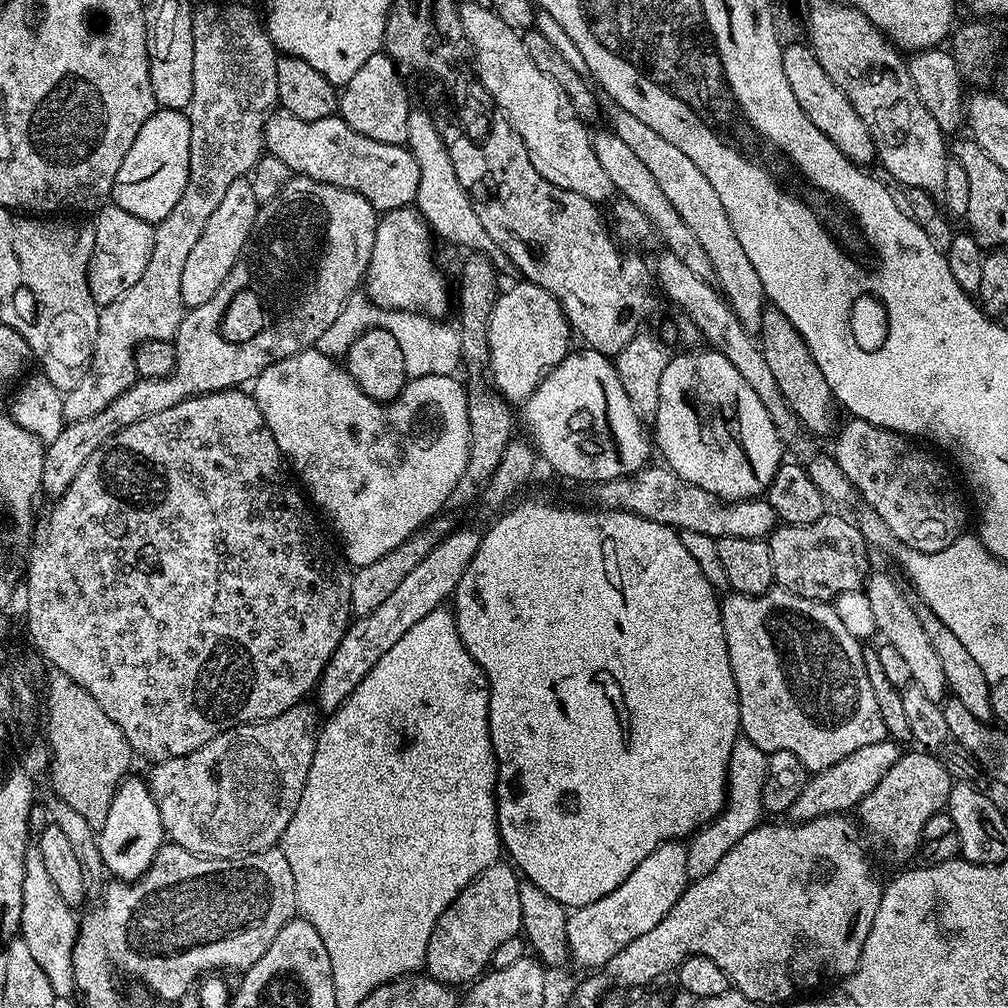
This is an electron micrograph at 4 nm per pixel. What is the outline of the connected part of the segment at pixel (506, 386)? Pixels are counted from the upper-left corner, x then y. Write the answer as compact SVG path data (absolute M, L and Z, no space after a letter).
M521 282L510 293L497 295L488 323L488 342L492 359L490 379L496 391L508 402L527 400L528 395L539 386L541 377L551 372L552 368L558 366L569 354L568 336L570 337L568 320L564 316L564 311L560 309L560 303L537 284Z

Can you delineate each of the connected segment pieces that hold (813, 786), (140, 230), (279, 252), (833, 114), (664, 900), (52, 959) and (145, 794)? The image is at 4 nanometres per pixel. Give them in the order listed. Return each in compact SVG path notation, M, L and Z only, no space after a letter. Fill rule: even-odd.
M886 738L882 742L874 742L870 746L862 746L862 750L854 750L842 762L834 762L826 770L809 775L806 786L802 786L802 794L798 794L794 804L790 806L786 813L787 819L792 822L802 820L813 820L819 816L834 816L837 814L851 813L886 778L890 766L898 762L902 754L902 748L897 741Z
M107 206L94 219L94 250L88 263L87 286L94 302L103 306L122 298L146 270L150 254L154 250L155 227L134 214L115 206Z
M293 175L292 180L282 186L282 194L278 194L278 198L270 198L270 202L261 204L244 255L234 270L230 270L226 282L218 286L214 298L210 298L210 302L202 302L202 306L185 311L174 337L174 370L157 380L137 379L125 392L118 394L110 406L98 410L98 414L67 421L58 438L47 441L42 462L41 493L51 498L66 494L70 482L74 482L78 470L86 466L90 454L94 454L102 442L114 438L118 430L142 418L150 418L150 414L158 414L158 410L170 410L170 406L178 406L178 402L189 400L191 396L239 389L247 380L248 383L255 381L262 370L266 370L266 366L309 351L332 325L334 318L342 314L342 306L346 306L348 299L361 287L364 271L368 269L370 254L374 250L377 223L376 208L370 206L362 194Z
M807 43L787 45L782 54L782 70L786 70L786 82L790 82L790 90L794 90L794 98L798 98L798 106L802 106L802 114L846 154L850 162L861 166L868 166L876 160L874 138L870 138L870 130L866 130L866 122L858 118L858 110L850 106L850 98L834 86L834 82L824 73L818 58L812 53Z
M668 840L659 844L653 852L646 854L642 862L619 884L610 894L598 898L598 902L590 902L581 908L573 908L568 912L566 936L568 938L568 955L571 963L584 970L599 970L604 967L618 950L630 946L634 938L646 934L646 930L654 930L666 914L678 902L690 881L686 870L688 849L683 843Z
M29 847L24 863L22 878L22 914L20 915L19 935L30 946L32 956L42 966L46 978L50 978L50 986L58 998L64 998L77 991L76 959L74 946L78 931L77 913L66 902L62 902L62 894L50 879L46 870L46 862L42 858L39 847Z
M132 774L120 783L114 802L110 802L110 814L106 814L106 822L98 830L98 839L102 862L109 877L131 882L146 874L154 862L156 851L166 843L162 814L158 814L147 779L139 780Z

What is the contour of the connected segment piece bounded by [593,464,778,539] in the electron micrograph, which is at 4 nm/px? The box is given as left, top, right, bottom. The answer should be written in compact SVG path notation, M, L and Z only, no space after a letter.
M650 464L627 476L601 482L593 490L595 505L601 509L638 514L677 531L695 530L716 539L723 536L767 539L778 524L767 499L722 501L709 491L678 478L671 468L662 464Z

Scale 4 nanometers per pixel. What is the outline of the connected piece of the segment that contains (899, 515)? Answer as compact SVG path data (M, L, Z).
M855 418L847 422L840 433L835 433L836 464L849 479L855 495L860 495L859 499L886 522L897 545L919 552L937 552L965 535L968 512L942 461L935 460L903 432L891 432Z

